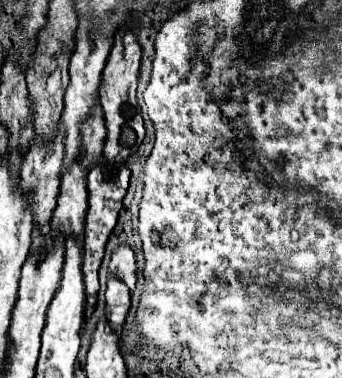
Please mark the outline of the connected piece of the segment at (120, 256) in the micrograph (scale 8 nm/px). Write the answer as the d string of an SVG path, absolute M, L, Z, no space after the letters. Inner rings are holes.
M120 244L112 252L110 274L116 276L116 278L120 278L122 282L126 282L126 286L130 290L136 288L136 258L134 258L134 250L130 246Z

